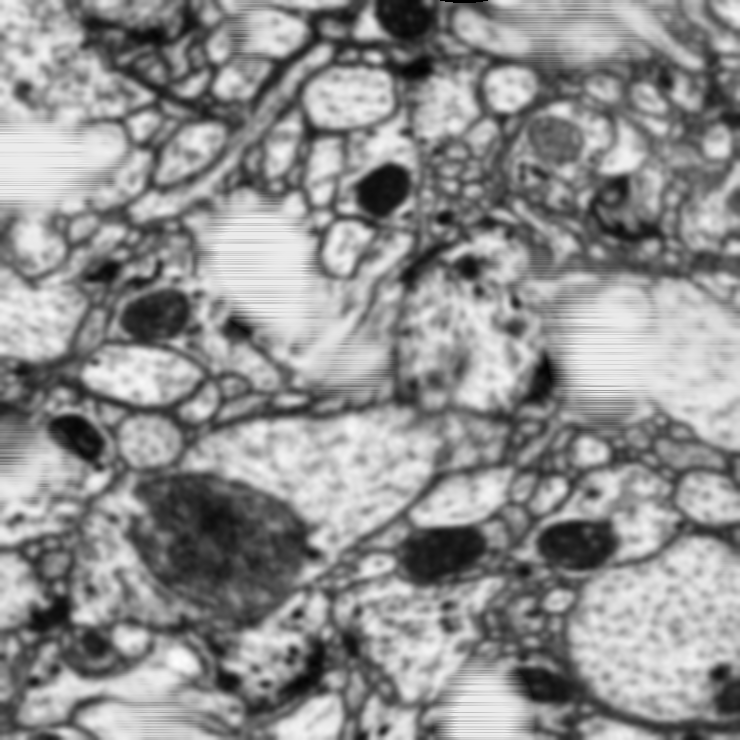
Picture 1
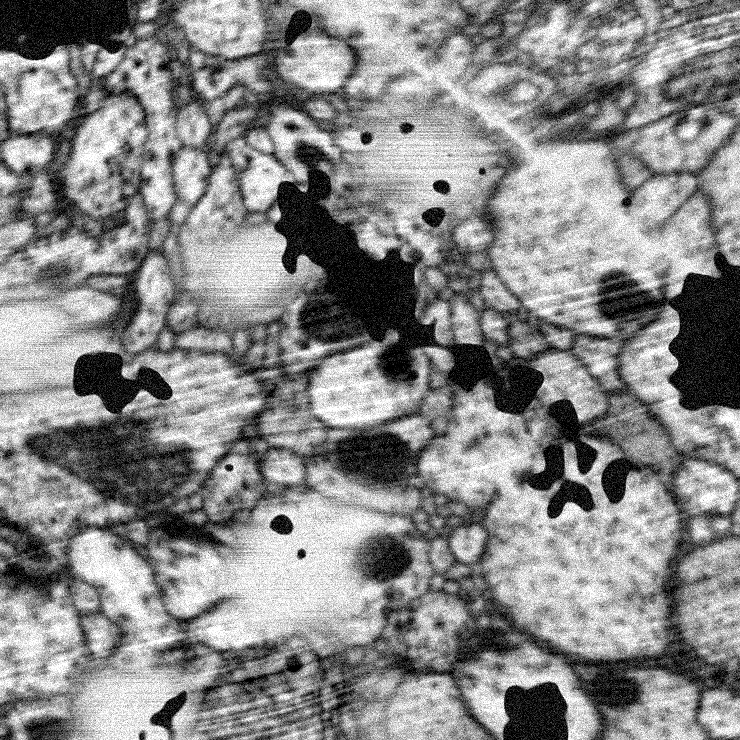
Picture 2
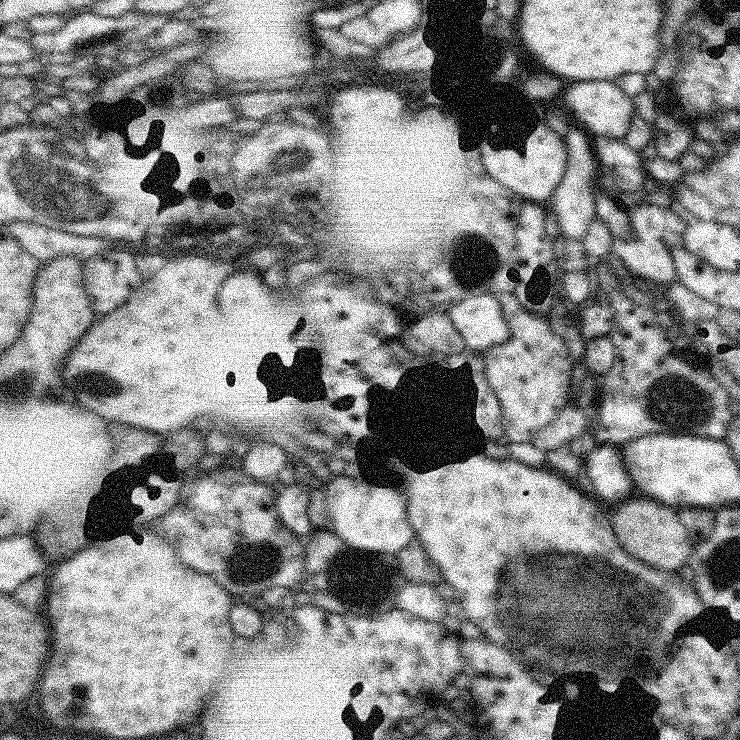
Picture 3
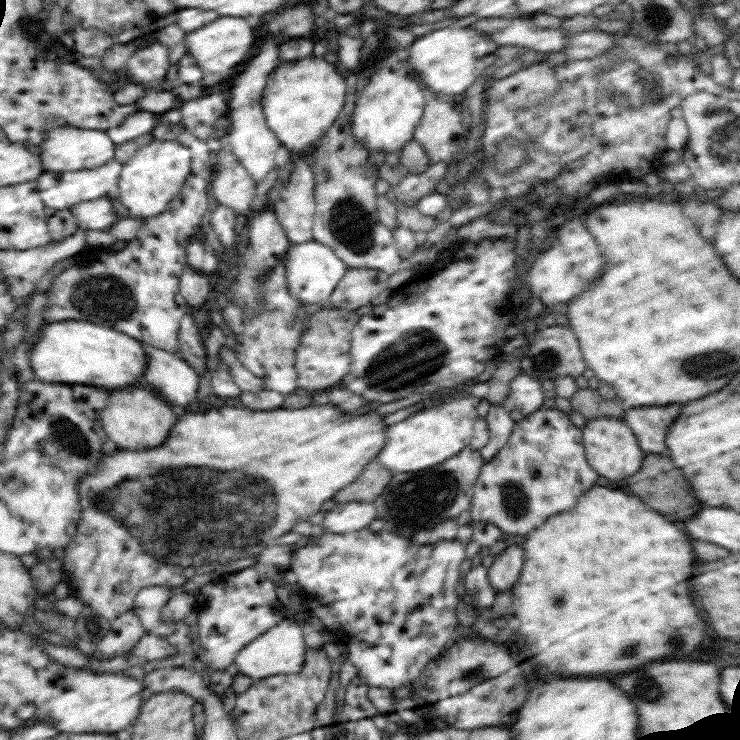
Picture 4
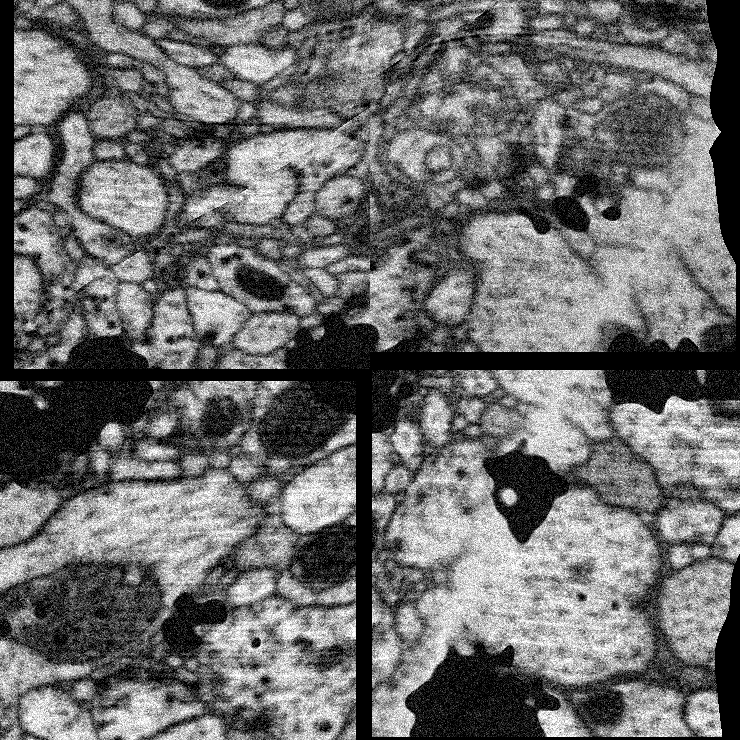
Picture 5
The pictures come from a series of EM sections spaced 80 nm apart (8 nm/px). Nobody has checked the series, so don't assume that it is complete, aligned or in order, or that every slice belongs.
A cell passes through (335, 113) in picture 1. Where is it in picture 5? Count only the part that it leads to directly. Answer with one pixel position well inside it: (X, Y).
(124, 195)

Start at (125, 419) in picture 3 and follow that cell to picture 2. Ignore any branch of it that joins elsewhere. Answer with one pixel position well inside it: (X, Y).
(565, 239)

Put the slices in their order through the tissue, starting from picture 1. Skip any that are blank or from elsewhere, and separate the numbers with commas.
1, 3, 4, 5, 2

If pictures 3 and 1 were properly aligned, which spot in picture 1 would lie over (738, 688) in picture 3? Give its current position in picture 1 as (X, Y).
(67, 560)

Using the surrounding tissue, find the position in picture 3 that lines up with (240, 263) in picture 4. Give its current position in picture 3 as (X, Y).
(558, 327)

